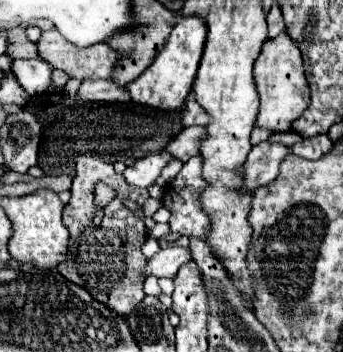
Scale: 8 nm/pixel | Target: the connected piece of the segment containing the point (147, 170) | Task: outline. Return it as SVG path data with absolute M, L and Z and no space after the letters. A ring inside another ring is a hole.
M153 154L153 156L145 156L141 160L137 160L133 166L129 166L123 172L123 178L127 184L131 186L141 186L147 188L155 182L155 178L161 174L163 166L167 164L167 158L161 154Z

